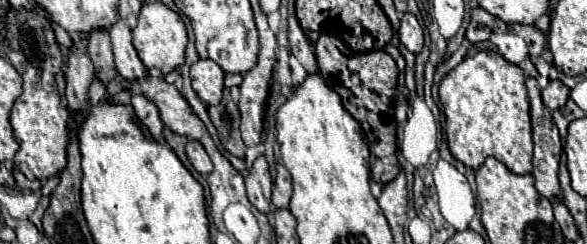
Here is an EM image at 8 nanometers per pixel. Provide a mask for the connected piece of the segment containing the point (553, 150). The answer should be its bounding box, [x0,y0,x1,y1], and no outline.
[527,77,561,197]

